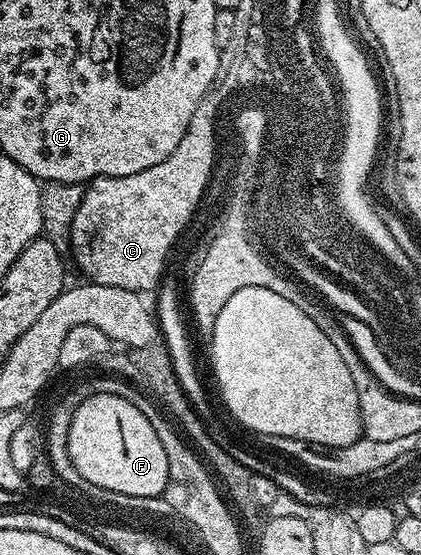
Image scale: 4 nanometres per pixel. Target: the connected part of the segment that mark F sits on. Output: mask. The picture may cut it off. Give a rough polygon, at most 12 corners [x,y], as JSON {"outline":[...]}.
{"outline":[[92,394],[71,420],[83,482],[161,498],[167,452],[123,396]]}

